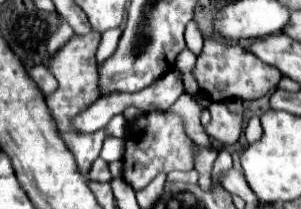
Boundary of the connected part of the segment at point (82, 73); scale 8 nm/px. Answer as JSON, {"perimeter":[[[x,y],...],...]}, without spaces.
{"perimeter":[[[88,32],[84,36],[74,34],[58,52],[48,54],[44,58],[44,64],[58,80],[58,90],[46,98],[46,104],[58,130],[62,132],[70,132],[72,130],[70,118],[74,118],[76,114],[86,110],[92,102],[96,102],[96,98],[100,98],[100,78],[98,78],[98,68],[96,68],[96,58],[94,58],[98,40],[100,40],[98,36],[100,36],[98,32]]]}

